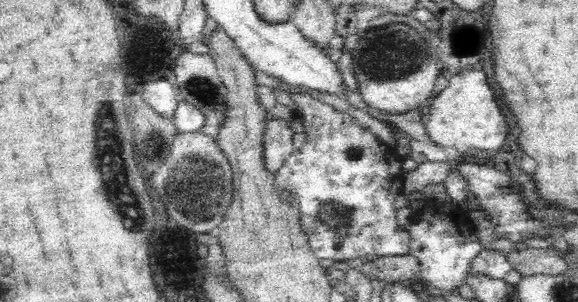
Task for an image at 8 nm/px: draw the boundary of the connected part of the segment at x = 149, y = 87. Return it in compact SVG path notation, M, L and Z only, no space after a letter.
M167 80L146 82L141 96L157 114L173 124L177 107L181 102L174 85L169 84Z

